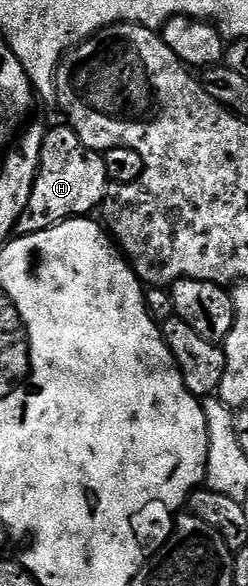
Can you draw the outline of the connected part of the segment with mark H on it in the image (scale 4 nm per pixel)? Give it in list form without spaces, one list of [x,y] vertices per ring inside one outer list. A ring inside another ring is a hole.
[[[61,125],[55,130],[50,128],[46,131],[32,200],[28,200],[28,208],[24,208],[24,214],[18,221],[19,235],[44,232],[69,218],[93,215],[93,210],[97,211],[107,197],[108,183],[102,154],[85,147],[80,136],[69,125]]]

